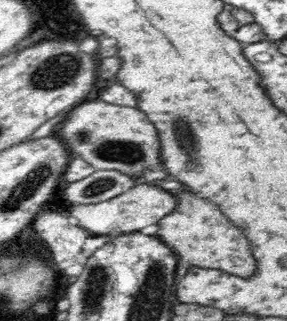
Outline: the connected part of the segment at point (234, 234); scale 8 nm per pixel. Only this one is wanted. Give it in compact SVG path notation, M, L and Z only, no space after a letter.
M178 191L176 208L160 220L160 230L156 235L173 252L190 262L191 266L205 269L223 270L240 278L250 278L256 270L256 258L250 252L246 236L230 224L230 220L214 206L211 200L200 198L194 192Z

